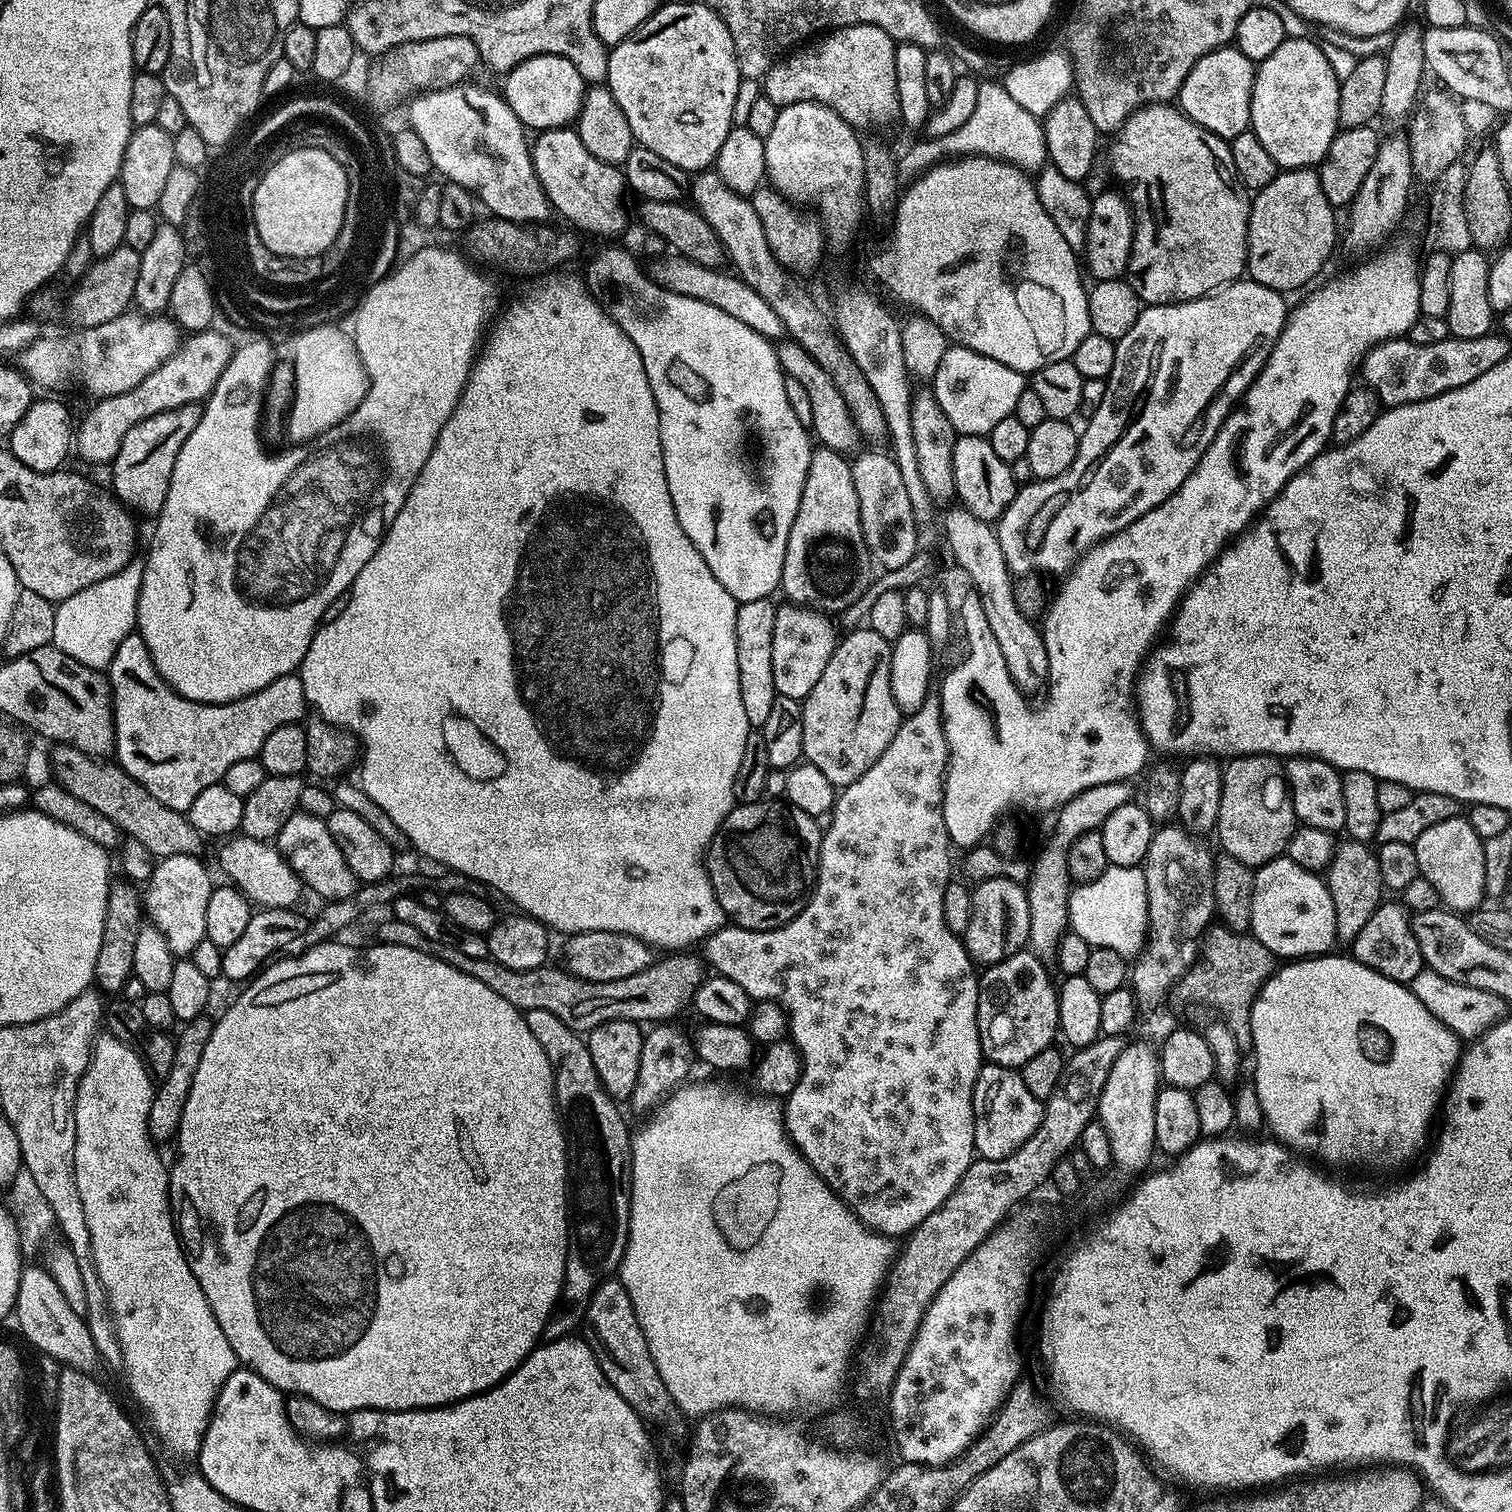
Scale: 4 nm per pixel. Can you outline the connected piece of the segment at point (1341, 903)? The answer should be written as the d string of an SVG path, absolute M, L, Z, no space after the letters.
M1351 838L1344 840L1336 847L1336 852L1326 869L1324 881L1330 890L1331 901L1334 902L1337 941L1351 944L1383 901L1384 887L1375 851L1365 841Z

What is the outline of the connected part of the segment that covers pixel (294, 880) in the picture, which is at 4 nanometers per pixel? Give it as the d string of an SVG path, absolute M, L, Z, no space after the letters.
M243 834L225 839L220 848L220 868L227 879L239 888L253 905L265 908L295 909L300 900L302 885L294 869L284 860L280 849L263 840Z

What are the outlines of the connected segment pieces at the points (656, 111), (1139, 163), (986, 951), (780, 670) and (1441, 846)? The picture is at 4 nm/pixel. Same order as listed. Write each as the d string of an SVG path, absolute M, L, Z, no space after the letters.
M700 2L700 4L661 3L658 11L649 20L642 22L642 26L637 32L626 37L621 44L615 45L608 53L606 86L614 94L618 106L622 106L622 114L626 114L626 122L630 122L633 141L641 148L654 150L654 154L658 154L658 158L666 158L666 162L674 162L674 166L678 166L686 174L699 174L715 165L718 150L722 150L722 142L726 142L726 134L730 134L730 130L733 128L731 115L734 114L734 100L738 96L741 79L734 50L734 38L730 38L730 30L726 30L726 22L722 22L720 15L704 2Z
M1171 103L1166 104L1145 104L1138 111L1133 112L1131 118L1127 120L1124 127L1118 133L1116 145L1112 148L1110 159L1112 162L1112 174L1117 181L1125 180L1132 184L1132 189L1126 192L1134 211L1136 221L1136 237L1132 240L1132 253L1128 259L1128 271L1126 279L1132 285L1138 298L1145 305L1154 304L1183 304L1186 300L1197 300L1203 296L1211 296L1213 292L1221 289L1226 284L1234 280L1241 279L1245 275L1248 267L1248 209L1250 207L1250 196L1243 184L1236 177L1234 170L1234 158L1229 141L1223 140L1220 136L1215 136L1210 130L1198 126L1190 117L1185 116L1179 107Z
M1006 878L981 880L972 888L970 926L962 933L964 949L977 965L987 966L1025 951L1030 934L1030 902L1024 884Z
M784 602L776 609L774 618L774 686L777 696L803 701L814 690L826 662L834 654L838 643L837 625L832 625L827 615L815 612L811 608L802 608L798 604Z
M1463 815L1454 818L1446 818L1446 822L1438 822L1438 826L1430 826L1430 830L1425 830L1422 838L1418 838L1415 843L1418 854L1418 866L1420 874L1438 890L1441 905L1445 909L1451 909L1455 913L1468 914L1473 909L1479 909L1485 903L1484 895L1484 841L1474 834L1474 826Z

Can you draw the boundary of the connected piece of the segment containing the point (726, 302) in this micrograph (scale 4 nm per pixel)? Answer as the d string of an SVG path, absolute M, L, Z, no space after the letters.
M670 256L661 259L659 263L661 264L652 270L653 280L672 293L698 298L707 305L718 306L720 310L725 310L726 314L737 318L738 322L745 323L770 341L778 342L785 337L784 323L778 318L778 314L775 314L770 304L760 294L750 289L749 284L739 276L733 273L724 274L724 270L720 268L699 266L693 260L681 256Z

